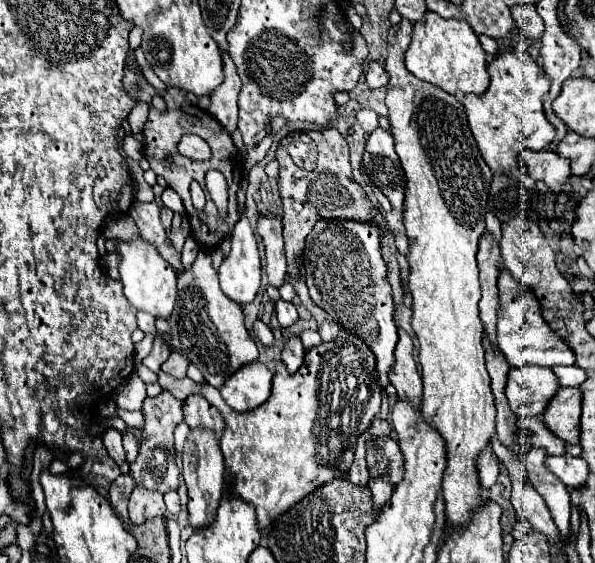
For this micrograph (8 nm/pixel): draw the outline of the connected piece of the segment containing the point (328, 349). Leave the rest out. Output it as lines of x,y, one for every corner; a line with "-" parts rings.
345,329
339,333
337,339
327,341
327,343
321,343
319,347
307,351
307,353
305,353
305,363
303,363
303,367
301,367
295,375
289,375
287,369
285,369
285,365
279,363
279,365
277,365
277,373
275,373
275,377
273,377
273,393
271,393
271,399
267,399
267,403
263,403
263,407
257,407
255,411
247,411
247,413
243,413
243,415
239,415
237,411
231,411
231,407
227,407
227,403
223,401
219,389
211,387
209,383
195,383
195,381
191,381
189,377
185,377
185,379
175,379
175,377
169,377
167,373
161,371
161,373
159,373
159,385
161,385
163,389
167,389
169,393
173,393
173,395
175,395
177,399
181,399
181,401
187,399
187,397
193,395
193,393
201,393
203,397
209,399
211,405
215,405
215,407
219,409
219,413
221,413
223,419
225,419
225,431
223,431
223,435
221,435
219,445
221,445
221,453
223,453
225,469
227,469
227,487
229,487
229,491
231,491
233,497
241,497
241,499
253,503
253,507
255,507
255,511
257,511
257,523
259,523
261,535
269,533
269,531
273,529
275,521
277,521
285,511
289,511
293,505
297,505
303,497
307,497
307,495
311,495
313,491
317,491
323,483
327,483
327,481
331,481
331,479
337,479
337,477
345,477
345,479
347,479
347,473
349,473
349,469
351,469
351,465
353,465
353,455
355,455
355,447
357,447
357,437
359,437
359,433
363,433
363,431
367,429
367,423
373,421
373,417
379,413
379,405
381,405
381,387
379,387
379,383
377,383
377,379
375,379
375,355
373,355
373,351
371,351
357,335
353,335
353,333
345,331

